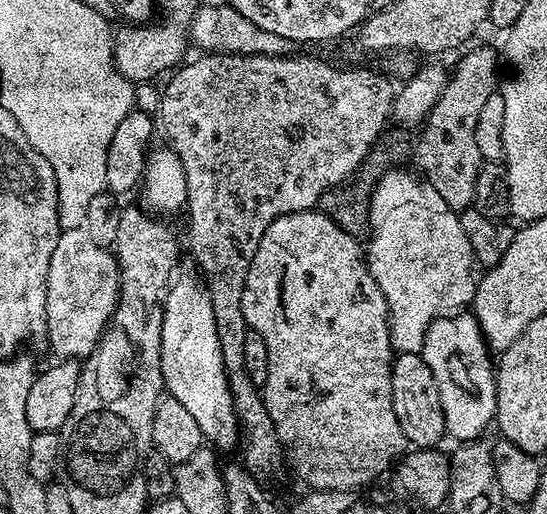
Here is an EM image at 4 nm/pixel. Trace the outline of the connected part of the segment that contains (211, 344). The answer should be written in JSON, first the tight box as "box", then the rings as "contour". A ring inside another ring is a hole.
{"box":[161,278,241,451],"contour":[[[183,278],[174,283],[167,291],[163,302],[163,323],[161,324],[161,372],[163,385],[170,397],[181,400],[193,420],[201,427],[204,439],[212,447],[220,451],[236,449],[241,438],[239,419],[235,417],[233,396],[229,392],[227,373],[221,360],[221,340],[217,340],[217,324],[213,320],[213,304],[207,295],[206,285],[194,282],[191,278]]]}

